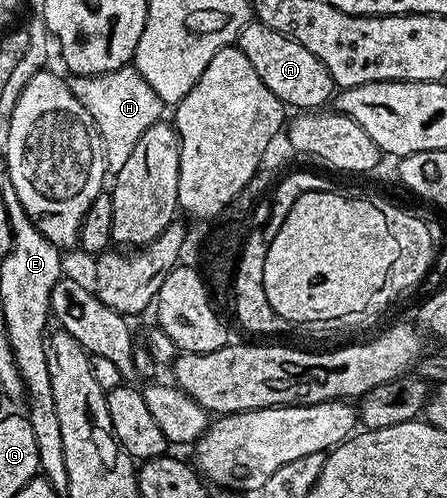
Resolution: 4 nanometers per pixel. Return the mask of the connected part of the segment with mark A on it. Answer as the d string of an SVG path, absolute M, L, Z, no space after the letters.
M253 20L242 28L238 45L246 60L250 60L254 72L258 72L258 80L262 80L285 107L297 106L295 109L300 112L316 112L328 97L328 101L333 97L334 83L326 64L322 64L314 52L302 48L302 44L290 40L290 36L274 32L274 28Z

